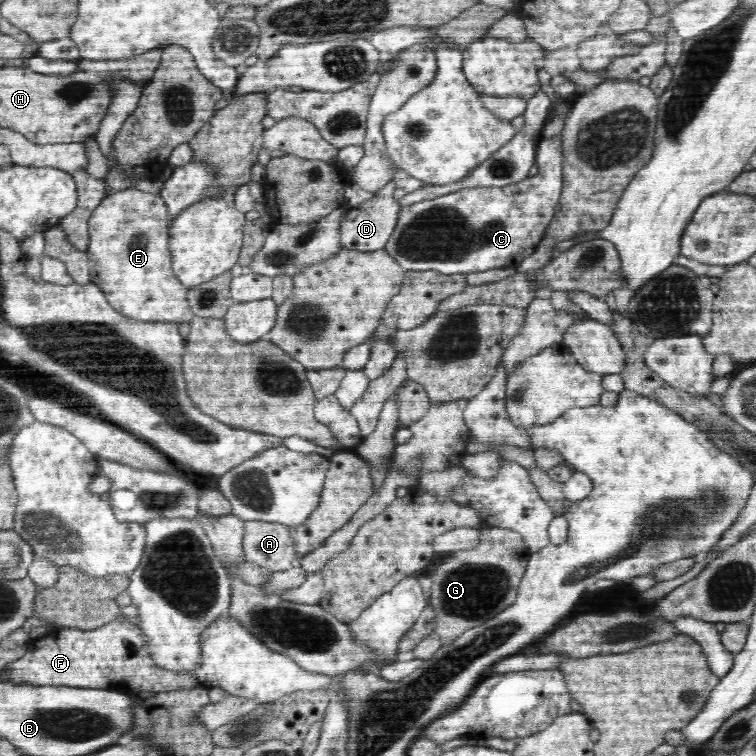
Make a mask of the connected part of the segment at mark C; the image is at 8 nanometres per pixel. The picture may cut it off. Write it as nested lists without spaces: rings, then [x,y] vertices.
[[[561,132],[549,139],[541,138],[535,166],[539,168],[536,176],[508,186],[465,188],[432,200],[402,205],[396,228],[384,249],[405,271],[466,275],[491,268],[518,266],[534,254],[544,238],[561,197]]]

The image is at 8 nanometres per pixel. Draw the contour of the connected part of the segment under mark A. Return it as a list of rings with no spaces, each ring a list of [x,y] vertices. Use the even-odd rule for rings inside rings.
[[[244,521],[242,549],[245,561],[268,568],[271,572],[301,567],[290,529],[279,523]]]

